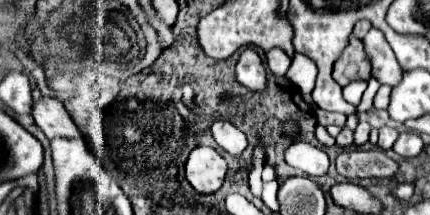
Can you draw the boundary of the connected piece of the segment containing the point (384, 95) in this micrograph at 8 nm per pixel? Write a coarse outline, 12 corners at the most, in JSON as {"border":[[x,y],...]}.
{"border":[[381,85],[375,94],[375,108],[387,110],[391,86]]}

